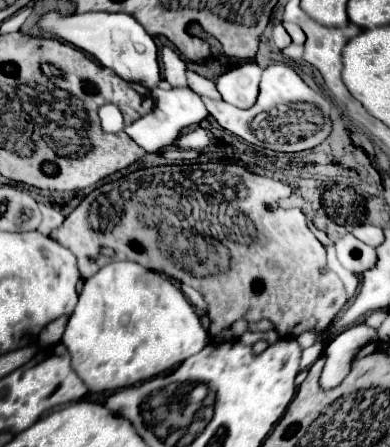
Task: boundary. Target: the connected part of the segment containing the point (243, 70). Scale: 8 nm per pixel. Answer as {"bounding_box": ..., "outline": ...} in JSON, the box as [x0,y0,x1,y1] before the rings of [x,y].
{"bounding_box":[215,61,261,109],"outline":[[[247,61],[239,67],[225,71],[215,81],[215,85],[223,101],[239,109],[249,109],[259,93],[259,75],[261,75],[261,67],[255,61]]]}

